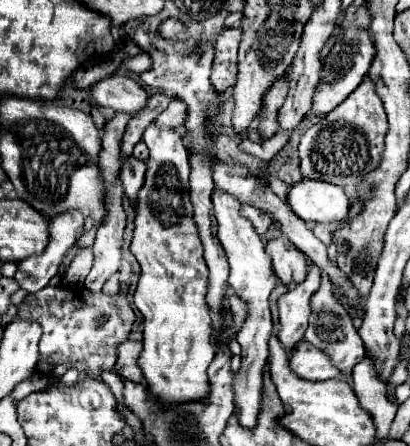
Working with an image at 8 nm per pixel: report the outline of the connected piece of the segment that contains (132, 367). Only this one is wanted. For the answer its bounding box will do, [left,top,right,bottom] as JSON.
[114,341,146,383]

